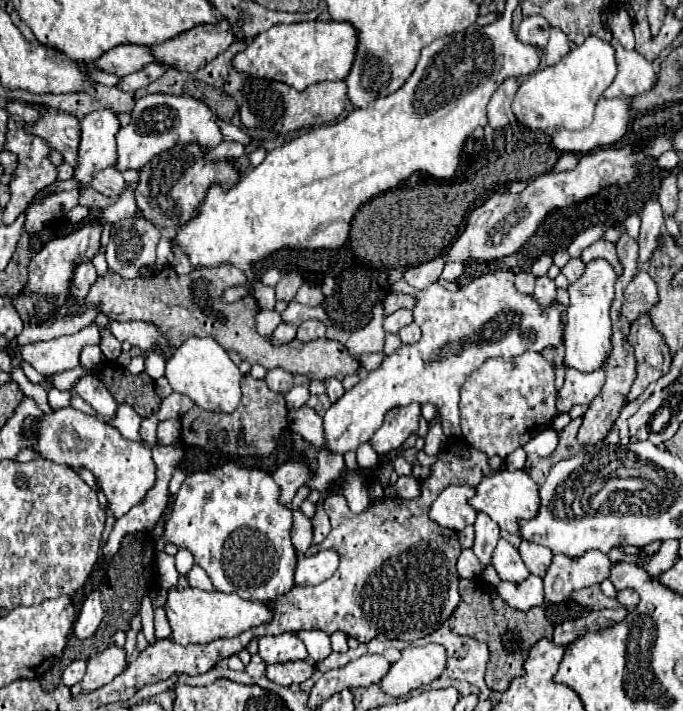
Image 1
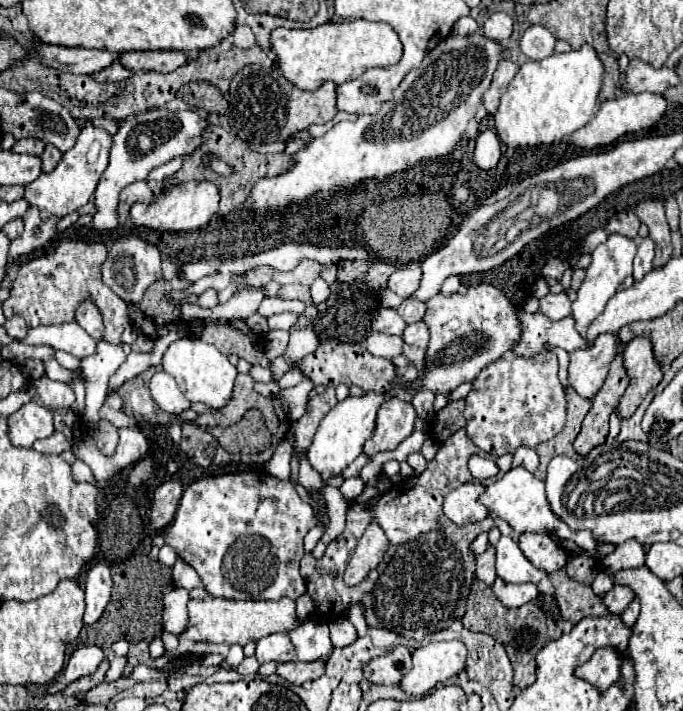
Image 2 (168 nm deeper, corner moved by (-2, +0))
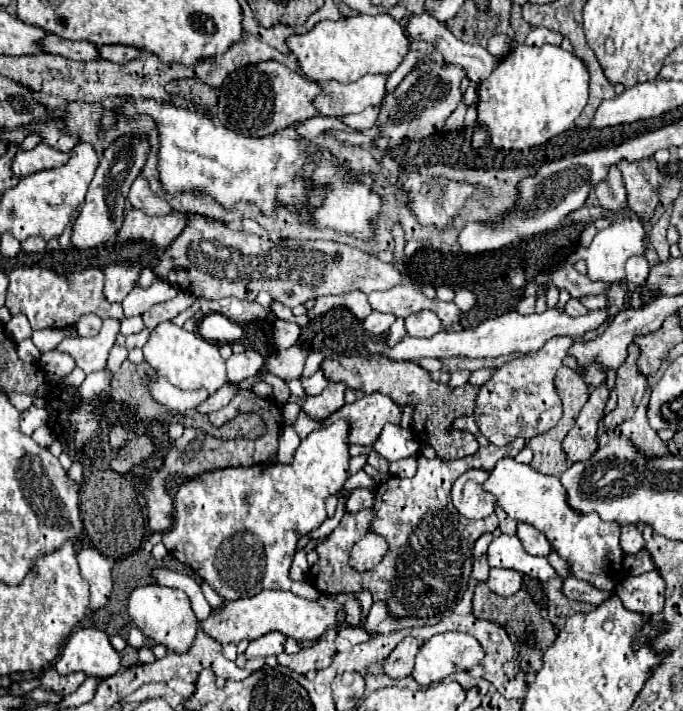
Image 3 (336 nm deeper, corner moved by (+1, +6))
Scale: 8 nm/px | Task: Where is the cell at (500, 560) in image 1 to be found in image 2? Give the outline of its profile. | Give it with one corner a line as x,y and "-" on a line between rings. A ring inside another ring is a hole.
501,536
501,540
495,544
495,550
497,550
497,576
503,578
505,582
511,582
511,584
535,582
535,584
539,584
539,580
543,576
547,576
543,570
535,568
525,558
525,554
517,546
517,542
513,542
509,536

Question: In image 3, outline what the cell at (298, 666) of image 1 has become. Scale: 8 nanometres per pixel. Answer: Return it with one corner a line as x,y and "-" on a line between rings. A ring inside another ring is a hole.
330,629
322,636
320,642
316,642
310,648
302,648
298,654
278,654
278,664
298,672
298,674
306,674
310,670
322,670
326,666
330,666
334,654
336,654
336,646
334,640
337,636
336,630

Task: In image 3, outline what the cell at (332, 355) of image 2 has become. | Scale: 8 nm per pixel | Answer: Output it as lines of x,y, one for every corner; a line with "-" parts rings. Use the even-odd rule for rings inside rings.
340,356
340,358
326,358
322,362
324,374
334,382
344,382
352,390
364,390
364,394
380,392
390,396
400,408
412,406
414,418
412,418
412,434
420,444
428,444
436,450
436,454
444,460
464,458
478,452
478,440
467,431
450,430
450,424
464,416
474,412
478,386
464,384
458,388
450,388
448,384
436,382
430,378
430,374
416,362
394,362
394,360
364,360
364,356

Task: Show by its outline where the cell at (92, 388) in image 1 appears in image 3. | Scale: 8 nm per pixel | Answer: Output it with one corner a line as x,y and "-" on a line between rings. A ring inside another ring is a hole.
46,328
46,330
36,330
32,334
32,342
40,352
50,352
67,337
68,332
60,328

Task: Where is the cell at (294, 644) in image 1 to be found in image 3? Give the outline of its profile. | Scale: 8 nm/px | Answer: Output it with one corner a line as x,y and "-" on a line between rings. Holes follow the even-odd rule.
268,632
256,640
250,642
248,650
246,650
246,658
266,658
270,654
282,654
284,652
284,642
286,642
286,636
282,632

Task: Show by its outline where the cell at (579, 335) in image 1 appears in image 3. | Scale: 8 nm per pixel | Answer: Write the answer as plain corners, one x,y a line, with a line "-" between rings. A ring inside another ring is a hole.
626,218
620,222
610,224
608,228
600,230
592,244
588,248
576,248
570,258
582,258
586,262
587,275
591,280
602,280
602,282
616,282
624,278
624,266
630,256
636,252
646,252
646,230
640,220
636,218

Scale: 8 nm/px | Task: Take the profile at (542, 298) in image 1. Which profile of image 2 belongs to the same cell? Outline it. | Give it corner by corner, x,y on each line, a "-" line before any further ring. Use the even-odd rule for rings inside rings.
547,294
543,296
541,300
541,314
547,316
549,320
557,322
557,320
563,320
571,314
571,300
567,298
567,294

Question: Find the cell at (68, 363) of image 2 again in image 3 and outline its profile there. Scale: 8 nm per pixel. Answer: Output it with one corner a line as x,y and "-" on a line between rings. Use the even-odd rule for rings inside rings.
58,351
43,353
40,358
40,365
45,371
51,372
58,376
66,376
74,370
74,360
72,356

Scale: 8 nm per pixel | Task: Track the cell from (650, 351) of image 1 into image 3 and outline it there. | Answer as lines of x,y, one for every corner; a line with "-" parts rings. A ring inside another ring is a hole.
630,344
628,358
616,372
618,406
602,418
604,426
608,426
608,428
614,428
614,426
626,422
636,412
636,408
648,388
648,378
644,374
640,374
638,366
636,366
638,356
640,356
640,348
636,344

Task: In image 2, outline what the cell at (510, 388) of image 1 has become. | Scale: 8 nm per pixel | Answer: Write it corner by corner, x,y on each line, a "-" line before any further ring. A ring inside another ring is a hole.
539,352
531,358
525,356
503,356
495,362
491,362
487,368
481,370
481,374
473,380
471,392
465,398
465,420
467,420
467,436
473,440
475,446
479,446
483,452
491,456
503,456
513,454
519,446
535,448
537,444
553,438
565,422
565,392
557,378
557,356
553,352

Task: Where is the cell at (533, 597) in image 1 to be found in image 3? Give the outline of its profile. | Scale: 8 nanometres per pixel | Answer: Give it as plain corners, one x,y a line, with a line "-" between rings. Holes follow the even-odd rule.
492,568
490,578
486,580
488,588
496,592
498,596
512,596
522,586
522,576
516,570
504,570
504,568

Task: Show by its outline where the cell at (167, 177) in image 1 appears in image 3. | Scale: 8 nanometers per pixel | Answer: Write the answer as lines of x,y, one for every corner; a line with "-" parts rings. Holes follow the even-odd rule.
128,210
124,218
124,226
118,232
116,242
146,242
158,250
164,250
184,228
186,220
182,212
172,212
168,216
150,218
140,210

